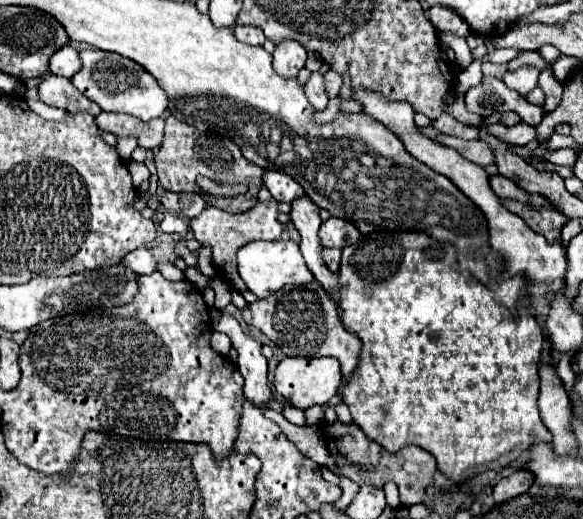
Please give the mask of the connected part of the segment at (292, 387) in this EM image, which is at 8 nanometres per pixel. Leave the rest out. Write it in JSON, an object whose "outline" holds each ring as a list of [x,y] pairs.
{"outline":[[[285,357],[275,369],[273,385],[297,409],[325,405],[341,385],[341,365],[335,357]]]}

